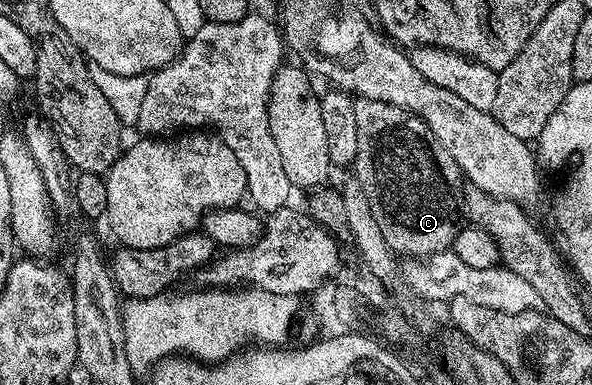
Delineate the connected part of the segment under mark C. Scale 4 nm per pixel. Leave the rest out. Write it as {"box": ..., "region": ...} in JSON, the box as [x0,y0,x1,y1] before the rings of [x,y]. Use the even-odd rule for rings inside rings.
{"box":[351,97,467,259],"region":[[[357,97],[353,106],[355,127],[359,131],[359,147],[351,169],[352,172],[357,172],[357,181],[362,189],[360,192],[371,207],[371,215],[375,223],[379,223],[379,231],[383,231],[383,239],[389,244],[389,248],[394,254],[406,255],[411,259],[430,257],[452,250],[455,235],[459,235],[467,221],[467,185],[455,159],[451,159],[443,143],[435,139],[431,127],[427,127],[422,117],[416,117],[414,113],[395,107],[391,103],[367,97]]]}

